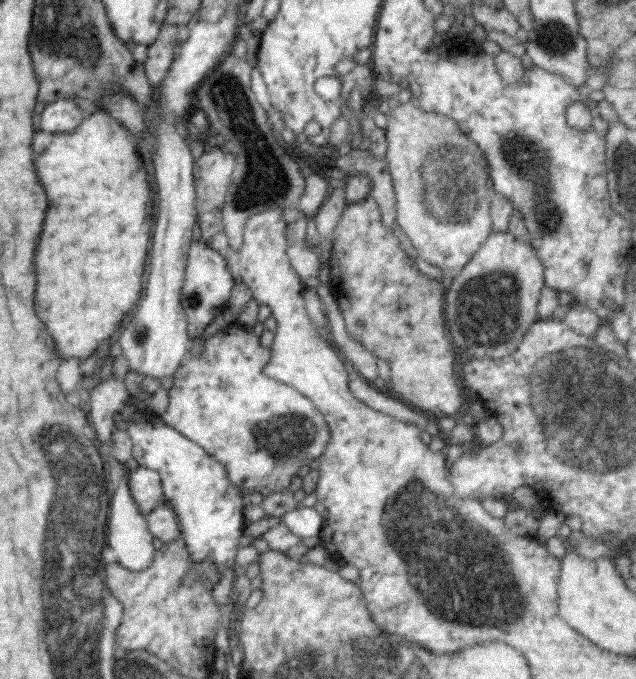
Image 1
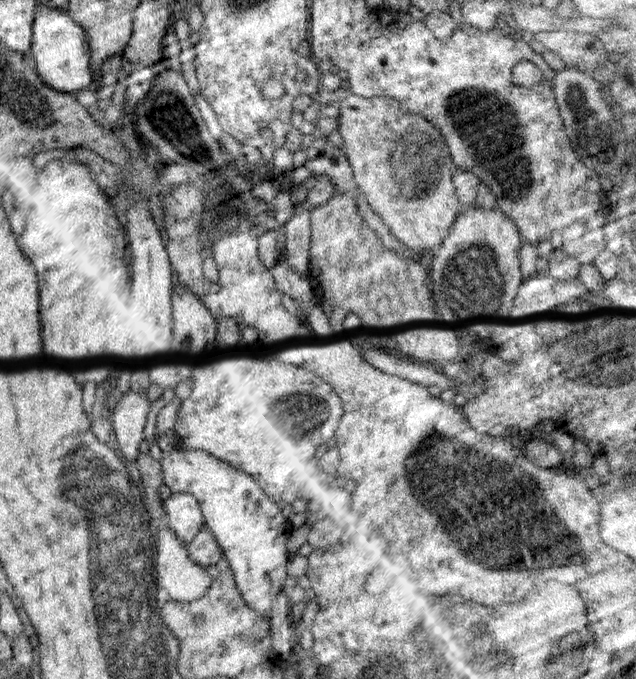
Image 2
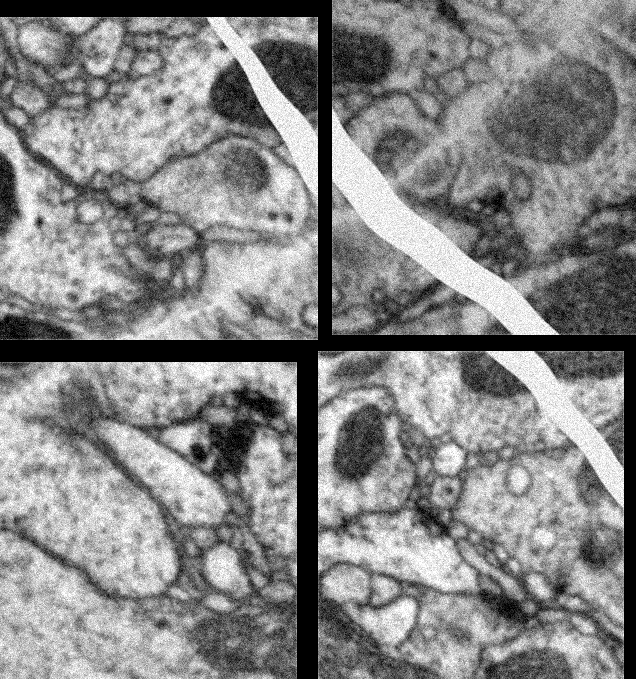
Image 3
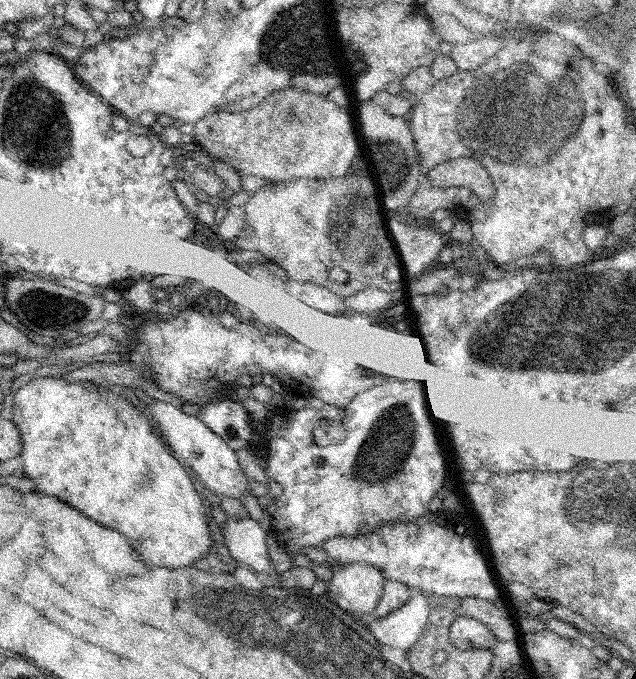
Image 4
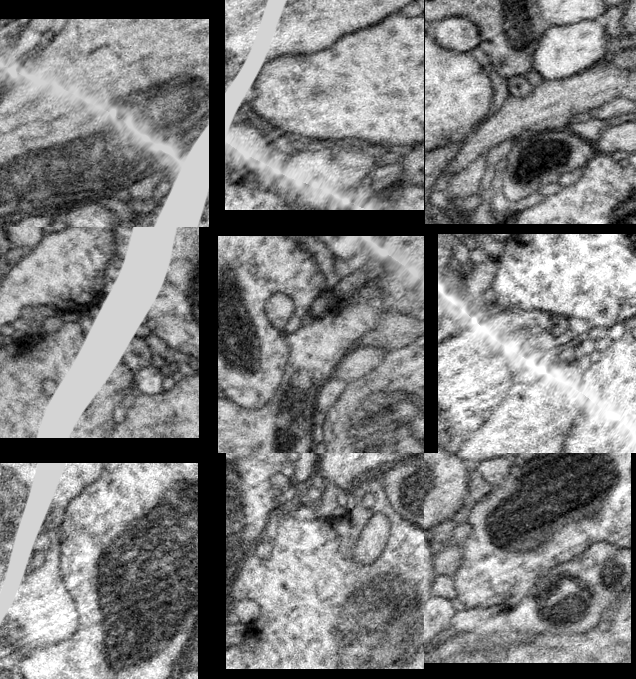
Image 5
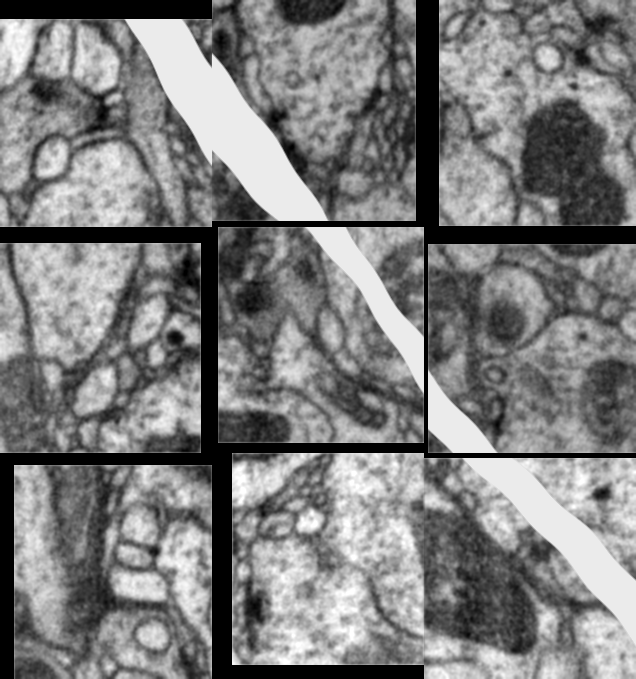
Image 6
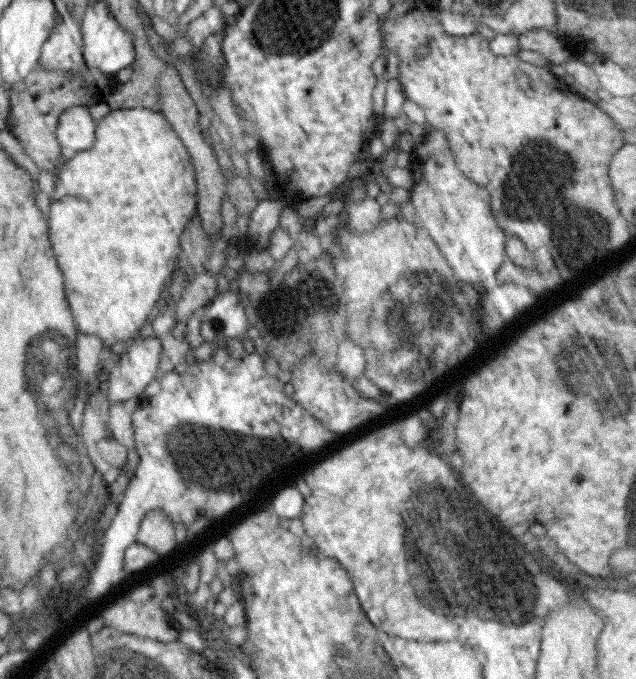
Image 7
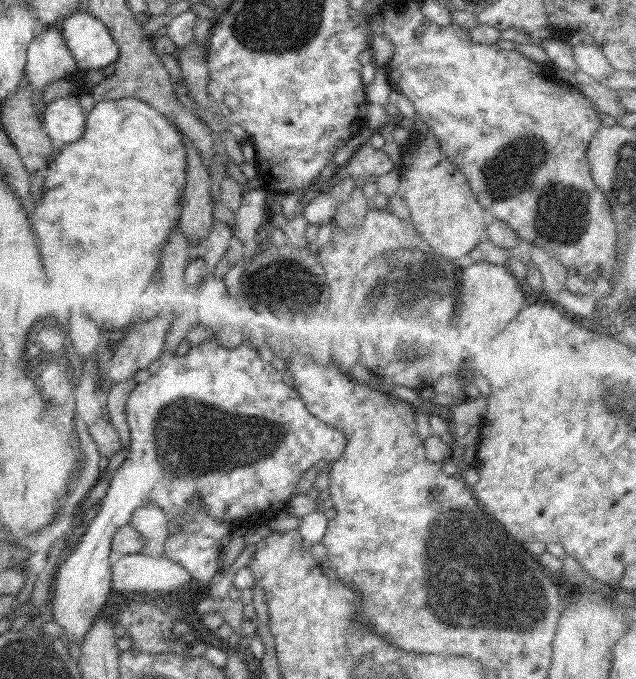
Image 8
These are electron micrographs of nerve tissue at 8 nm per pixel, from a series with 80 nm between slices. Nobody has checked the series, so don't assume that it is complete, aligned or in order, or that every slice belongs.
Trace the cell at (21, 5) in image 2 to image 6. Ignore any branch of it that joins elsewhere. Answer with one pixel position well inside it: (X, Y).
(55, 54)

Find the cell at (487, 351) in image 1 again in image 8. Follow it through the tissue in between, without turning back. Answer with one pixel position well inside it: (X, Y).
(491, 297)

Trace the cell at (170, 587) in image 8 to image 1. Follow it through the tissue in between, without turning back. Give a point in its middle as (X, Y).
(127, 530)

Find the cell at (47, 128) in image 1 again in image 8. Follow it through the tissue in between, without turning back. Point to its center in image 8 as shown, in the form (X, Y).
(64, 121)

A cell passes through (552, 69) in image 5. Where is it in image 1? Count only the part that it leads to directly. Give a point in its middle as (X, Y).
(137, 6)

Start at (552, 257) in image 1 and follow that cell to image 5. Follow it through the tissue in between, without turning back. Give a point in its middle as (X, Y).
(578, 485)

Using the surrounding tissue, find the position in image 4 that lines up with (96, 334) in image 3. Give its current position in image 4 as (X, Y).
(124, 300)

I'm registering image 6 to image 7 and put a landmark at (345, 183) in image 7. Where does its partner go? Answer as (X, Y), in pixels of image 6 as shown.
(346, 154)

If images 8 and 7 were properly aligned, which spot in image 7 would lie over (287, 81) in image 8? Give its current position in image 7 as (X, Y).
(298, 88)

